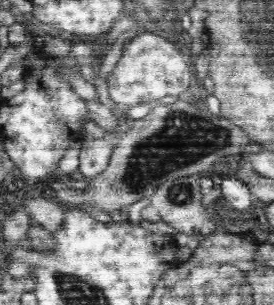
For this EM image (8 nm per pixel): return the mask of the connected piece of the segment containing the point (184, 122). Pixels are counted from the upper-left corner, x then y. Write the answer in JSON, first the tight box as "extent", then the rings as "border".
{"extent":[56,101,253,212],"border":[[[176,101],[172,104],[153,104],[146,117],[130,121],[130,129],[120,135],[120,143],[112,152],[107,169],[89,181],[89,188],[76,190],[56,183],[60,203],[92,205],[96,209],[111,212],[122,210],[138,199],[152,195],[161,184],[190,175],[211,171],[214,163],[227,155],[241,154],[253,142],[232,120],[213,115],[208,109],[195,106],[192,101]]]}

